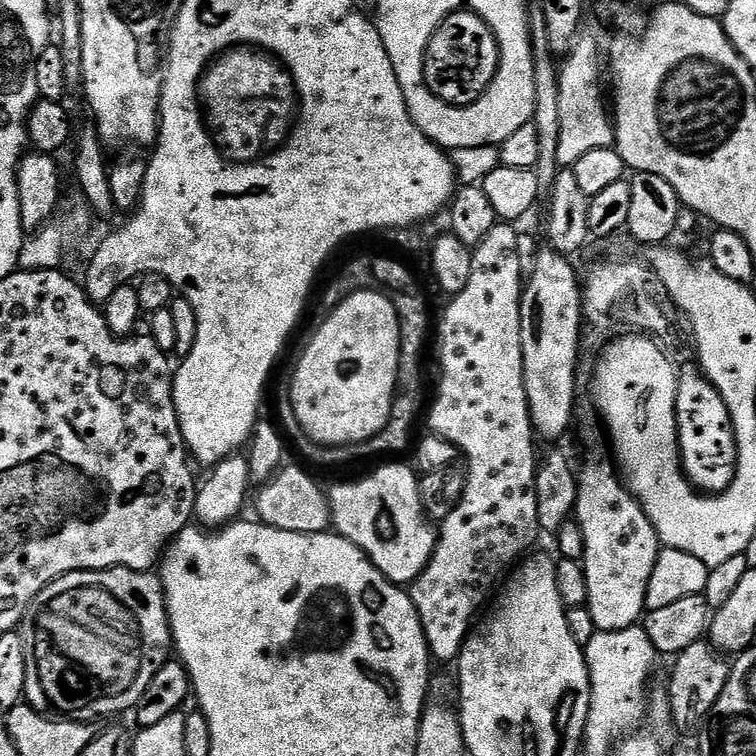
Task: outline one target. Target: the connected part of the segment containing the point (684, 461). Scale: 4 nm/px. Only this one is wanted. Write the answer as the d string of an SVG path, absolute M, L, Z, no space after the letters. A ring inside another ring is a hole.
M697 357L678 369L680 402L676 402L673 429L677 452L675 471L688 476L688 480L684 480L684 488L692 488L692 484L696 484L700 492L720 492L720 496L724 496L739 473L738 422L734 421L727 399L718 394L708 369L704 370L704 367L704 361ZM692 476L700 476L700 480L692 480Z

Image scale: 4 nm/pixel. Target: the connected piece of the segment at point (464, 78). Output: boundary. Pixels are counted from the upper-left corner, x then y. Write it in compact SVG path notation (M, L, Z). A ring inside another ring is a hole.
M470 11L456 12L447 16L438 26L434 38L430 38L424 61L424 83L446 104L473 104L492 85L499 66L500 49L487 24Z

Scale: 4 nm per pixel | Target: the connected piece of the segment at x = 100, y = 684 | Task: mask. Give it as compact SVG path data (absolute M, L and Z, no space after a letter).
M105 568L103 572L71 572L60 576L52 584L47 584L34 602L28 607L28 612L20 622L18 629L24 640L26 650L26 686L24 694L27 703L31 704L41 714L51 713L53 708L57 717L65 720L81 722L97 722L103 716L116 716L119 712L135 709L136 704L146 694L146 686L150 686L150 678L158 674L162 665L167 664L173 651L172 627L168 625L168 608L164 605L164 586L155 571L135 572L129 568Z

